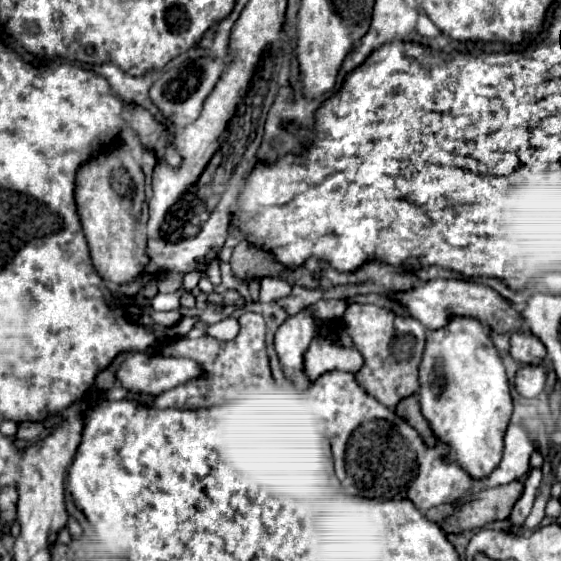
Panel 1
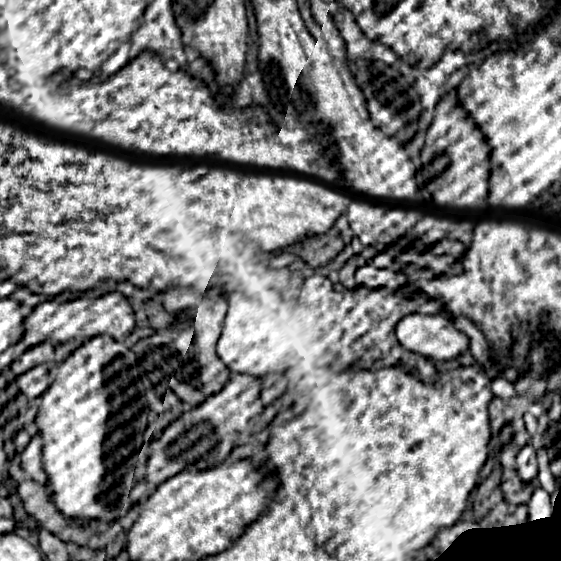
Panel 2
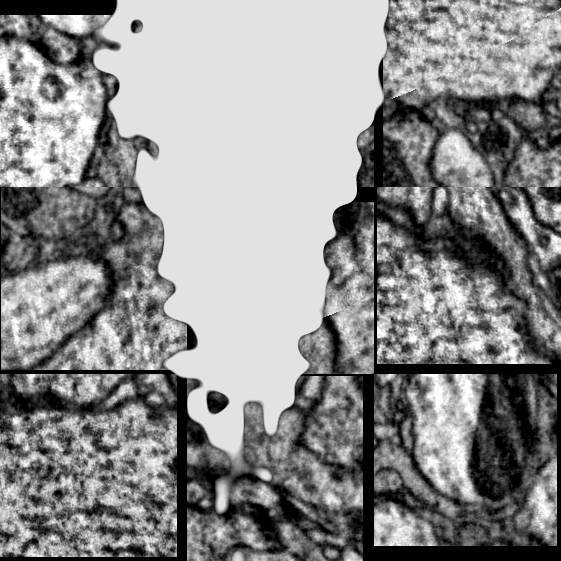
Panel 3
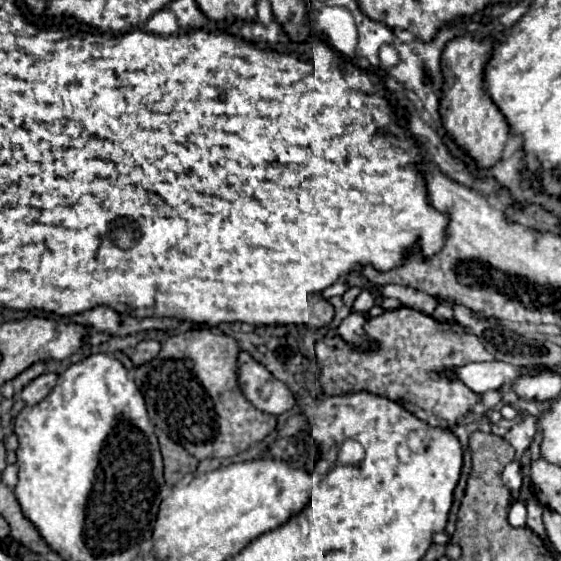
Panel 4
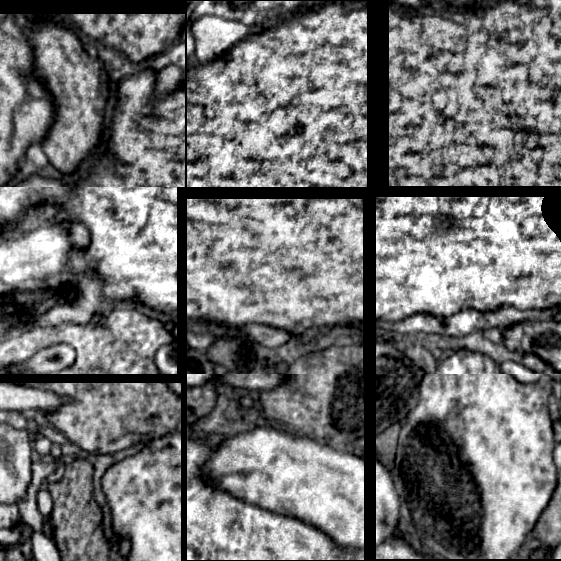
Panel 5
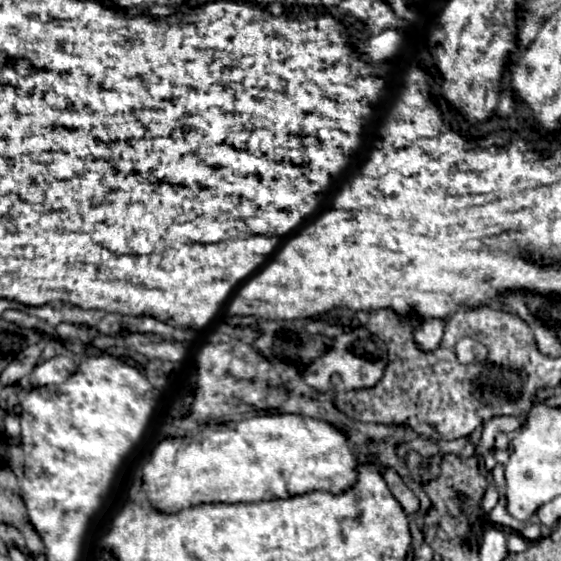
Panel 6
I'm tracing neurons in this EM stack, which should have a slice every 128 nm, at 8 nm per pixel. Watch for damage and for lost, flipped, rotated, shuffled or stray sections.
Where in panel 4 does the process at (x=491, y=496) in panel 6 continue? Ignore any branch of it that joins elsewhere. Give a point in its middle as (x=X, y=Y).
(x=513, y=479)

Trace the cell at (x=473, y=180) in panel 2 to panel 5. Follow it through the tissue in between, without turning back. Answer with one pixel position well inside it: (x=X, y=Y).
(x=77, y=83)

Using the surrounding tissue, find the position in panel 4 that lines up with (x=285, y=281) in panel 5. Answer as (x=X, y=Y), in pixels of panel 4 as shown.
(x=264, y=285)

